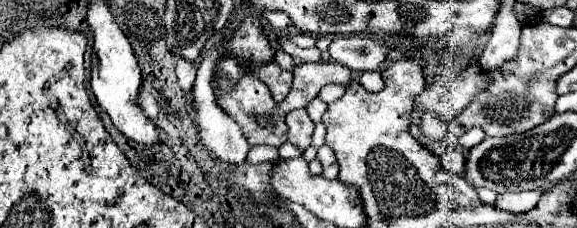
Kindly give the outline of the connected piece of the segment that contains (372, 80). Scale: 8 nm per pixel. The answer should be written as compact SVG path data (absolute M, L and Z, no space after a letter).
M368 71L360 77L360 85L366 87L368 91L376 93L376 91L382 91L384 89L384 81L382 81L382 75L378 71Z

